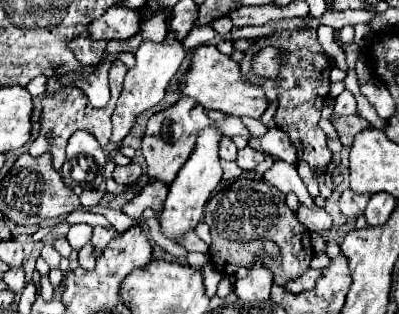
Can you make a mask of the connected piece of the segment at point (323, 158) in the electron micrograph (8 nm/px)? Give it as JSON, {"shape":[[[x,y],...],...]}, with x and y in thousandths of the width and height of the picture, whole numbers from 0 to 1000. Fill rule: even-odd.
{"shape":[[[749,92],[749,99],[709,99],[679,118],[659,118],[644,124],[644,137],[614,162],[614,188],[604,194],[604,213],[614,220],[609,239],[624,239],[624,213],[634,201],[639,162],[649,169],[664,150],[699,150],[704,162],[704,213],[694,245],[674,252],[674,245],[654,245],[639,239],[629,252],[629,264],[654,271],[674,309],[674,322],[699,315],[699,341],[694,341],[694,404],[709,411],[724,443],[734,449],[734,462],[744,468],[744,500],[769,513],[779,525],[779,538],[789,545],[810,545],[825,513],[830,513],[830,481],[820,468],[820,436],[799,404],[799,373],[805,373],[805,341],[815,309],[825,303],[825,226],[830,226],[830,194],[820,182],[820,169],[810,162],[805,137],[794,131],[794,99],[789,92]]]}

